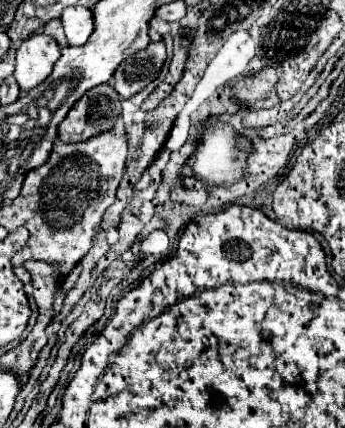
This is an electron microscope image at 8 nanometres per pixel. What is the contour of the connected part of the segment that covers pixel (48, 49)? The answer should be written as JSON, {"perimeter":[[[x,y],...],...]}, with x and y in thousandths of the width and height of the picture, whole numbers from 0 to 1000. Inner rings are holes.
{"perimeter":[[[101,77],[78,96],[67,96],[49,114],[49,157],[38,171],[55,208],[78,217],[125,194],[148,175],[154,152],[171,133],[171,105],[130,77]]]}

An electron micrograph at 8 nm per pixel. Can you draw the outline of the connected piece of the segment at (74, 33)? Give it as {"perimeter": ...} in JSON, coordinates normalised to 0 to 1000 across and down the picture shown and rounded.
{"perimeter":[[[194,16],[177,35],[177,54],[200,105],[246,105],[258,77],[270,77],[270,30],[246,16]]]}

